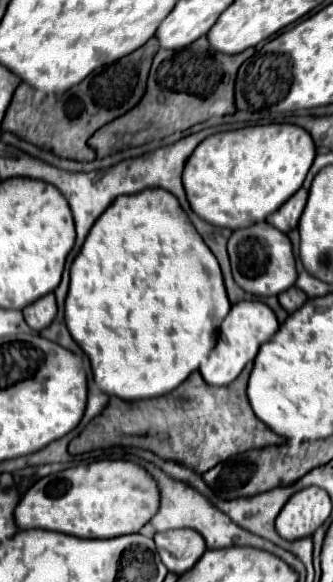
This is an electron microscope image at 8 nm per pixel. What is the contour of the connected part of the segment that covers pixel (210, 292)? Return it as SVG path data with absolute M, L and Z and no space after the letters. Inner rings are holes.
M155 187L155 189L143 189L143 191L133 193L133 195L117 197L105 209L105 213L95 221L95 225L91 227L91 231L89 231L89 235L87 235L81 251L79 251L79 255L75 257L75 261L71 265L71 283L69 283L69 293L67 293L67 301L65 301L65 323L67 323L67 329L69 329L71 337L89 355L97 387L107 395L117 395L117 397L121 397L125 401L137 401L137 399L159 397L159 395L165 395L165 393L173 391L195 369L199 369L201 361L213 349L213 345L217 341L219 325L225 319L225 315L229 313L229 309L231 309L231 303L227 299L221 269L219 269L219 263L217 263L215 255L211 253L211 249L205 245L205 241L201 239L201 235L197 233L197 229L189 221L187 213L179 205L177 197L173 193L169 193L169 191L165 191L165 189Z

